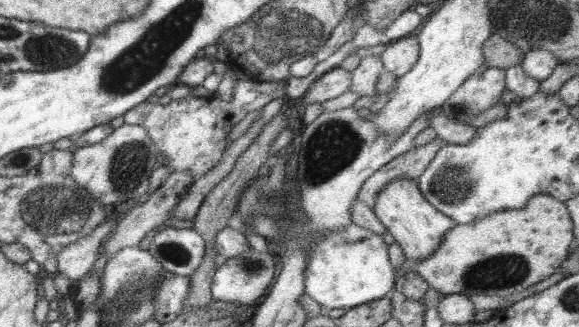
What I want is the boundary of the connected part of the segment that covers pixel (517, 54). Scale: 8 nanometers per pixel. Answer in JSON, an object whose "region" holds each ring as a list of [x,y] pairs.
{"region":[[[493,33],[482,44],[483,64],[487,68],[513,68],[517,64],[521,64],[524,52],[519,47],[512,45],[507,39],[500,34]]]}

